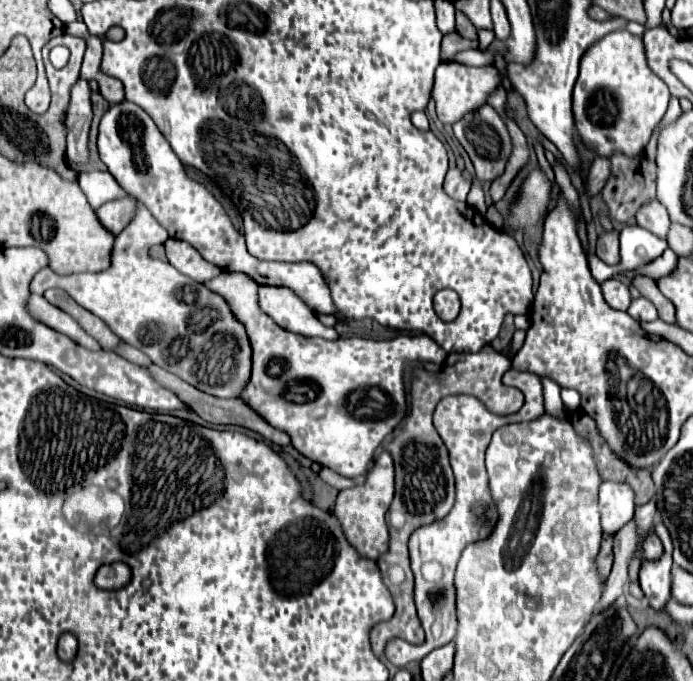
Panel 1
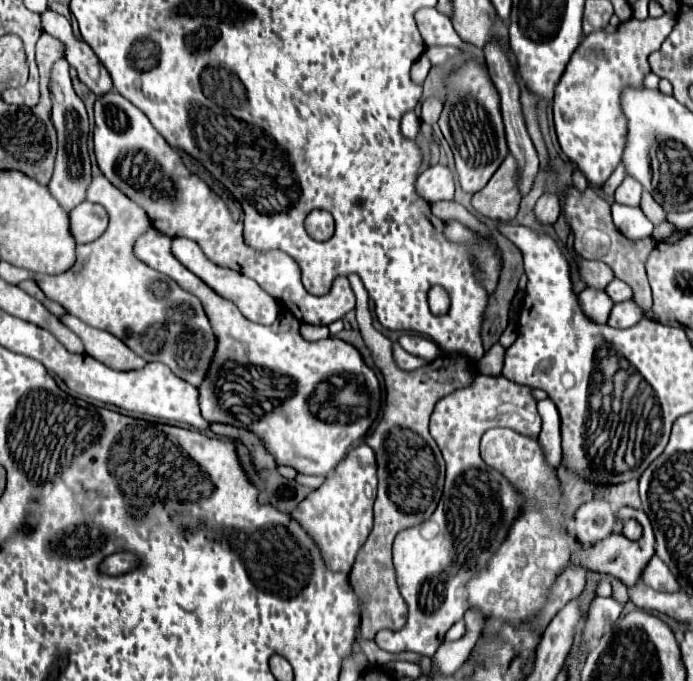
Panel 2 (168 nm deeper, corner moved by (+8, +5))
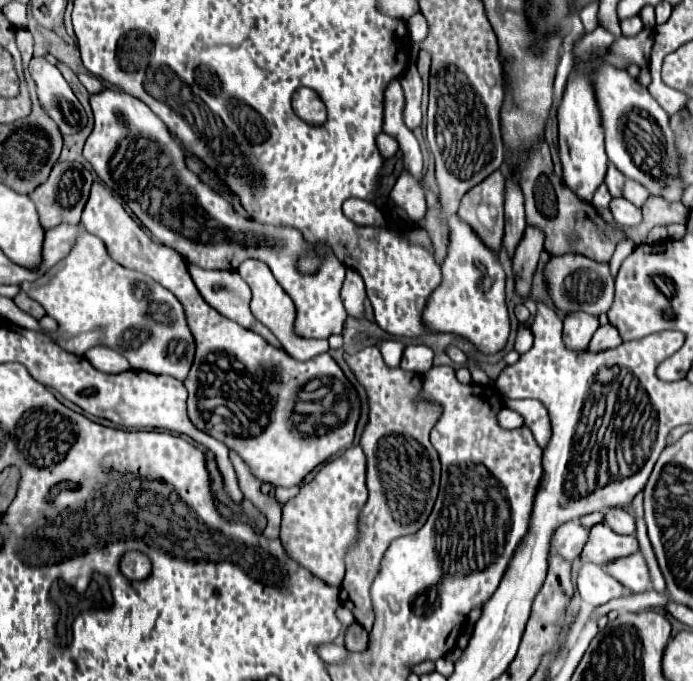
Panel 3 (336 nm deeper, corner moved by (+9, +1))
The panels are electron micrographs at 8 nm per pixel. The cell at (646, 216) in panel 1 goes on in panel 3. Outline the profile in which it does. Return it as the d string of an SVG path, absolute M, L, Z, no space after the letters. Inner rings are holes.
M612 163L608 165L608 173L606 173L606 177L604 177L604 183L606 183L606 187L608 187L608 191L610 191L612 197L622 197L624 175L622 175Z

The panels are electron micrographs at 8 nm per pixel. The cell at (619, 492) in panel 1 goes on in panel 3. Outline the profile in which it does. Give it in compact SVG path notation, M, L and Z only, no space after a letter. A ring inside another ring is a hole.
M576 519L568 521L568 523L560 525L552 537L554 553L558 553L566 561L574 561L576 557L580 557L586 537L588 537L586 527L582 527Z

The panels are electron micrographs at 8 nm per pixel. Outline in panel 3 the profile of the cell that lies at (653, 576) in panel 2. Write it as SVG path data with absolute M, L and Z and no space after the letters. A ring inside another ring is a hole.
M634 553L632 557L620 557L620 561L612 561L612 565L604 565L604 569L634 593L642 593L650 587L648 567L640 553Z

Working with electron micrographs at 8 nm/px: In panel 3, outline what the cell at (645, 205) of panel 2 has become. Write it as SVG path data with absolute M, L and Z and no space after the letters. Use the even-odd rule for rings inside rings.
M632 179L624 181L624 199L632 201L636 207L642 207L642 203L646 201L646 197L648 197L648 191L640 183L636 183Z

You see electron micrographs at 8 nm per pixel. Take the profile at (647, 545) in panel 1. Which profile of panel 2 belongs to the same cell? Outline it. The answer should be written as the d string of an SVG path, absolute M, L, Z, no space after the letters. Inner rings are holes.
M629 519L629 521L625 523L623 535L625 535L625 537L629 537L631 541L637 541L637 539L641 539L641 533L643 533L643 529L641 529L641 525L639 525L635 519Z

